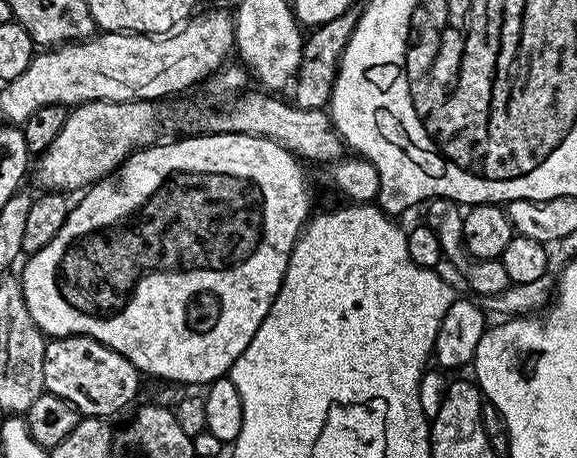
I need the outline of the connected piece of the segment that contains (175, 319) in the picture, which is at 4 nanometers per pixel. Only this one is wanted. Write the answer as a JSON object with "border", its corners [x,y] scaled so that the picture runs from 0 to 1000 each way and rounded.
{"border":[[[357,286],[347,288],[347,299],[317,299],[312,308],[296,308],[291,317],[270,312],[253,321],[243,321],[213,354],[206,367],[198,369],[187,386],[177,386],[173,395],[166,395],[142,424],[144,430],[137,441],[125,445],[116,461],[116,476],[106,496],[106,504],[99,504],[99,513],[92,513],[87,531],[78,531],[78,539],[71,539],[71,548],[52,555],[45,563],[47,581],[36,594],[36,611],[40,633],[43,635],[43,670],[50,670],[50,688],[57,688],[57,705],[64,705],[64,714],[83,738],[90,736],[159,736],[175,749],[182,749],[182,758],[189,758],[196,766],[203,766],[210,775],[217,775],[217,784],[224,784],[224,793],[231,793],[231,801],[241,806],[243,817],[262,823],[277,823],[282,832],[312,832],[317,841],[347,841],[357,843],[367,832],[374,832],[380,823],[399,817],[400,795],[406,793],[418,775],[418,766],[425,766],[425,758],[438,740],[438,731],[445,723],[445,714],[452,714],[452,705],[459,697],[459,688],[466,679],[466,670],[473,662],[473,653],[480,644],[480,635],[490,616],[490,603],[497,590],[497,576],[504,563],[504,550],[511,537],[511,524],[516,522],[525,504],[525,493],[532,489],[541,472],[539,459],[539,421],[532,415],[532,395],[525,389],[527,362],[522,358],[520,345],[513,343],[494,321],[487,321],[480,312],[473,312],[464,299],[440,299],[438,295],[418,295],[416,290],[390,290],[374,295]]]}

